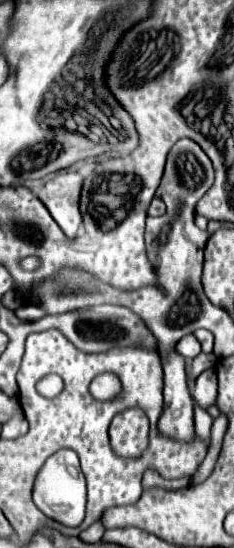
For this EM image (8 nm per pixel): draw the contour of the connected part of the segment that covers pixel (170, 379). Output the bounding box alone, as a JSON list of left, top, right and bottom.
[160,349,194,441]

